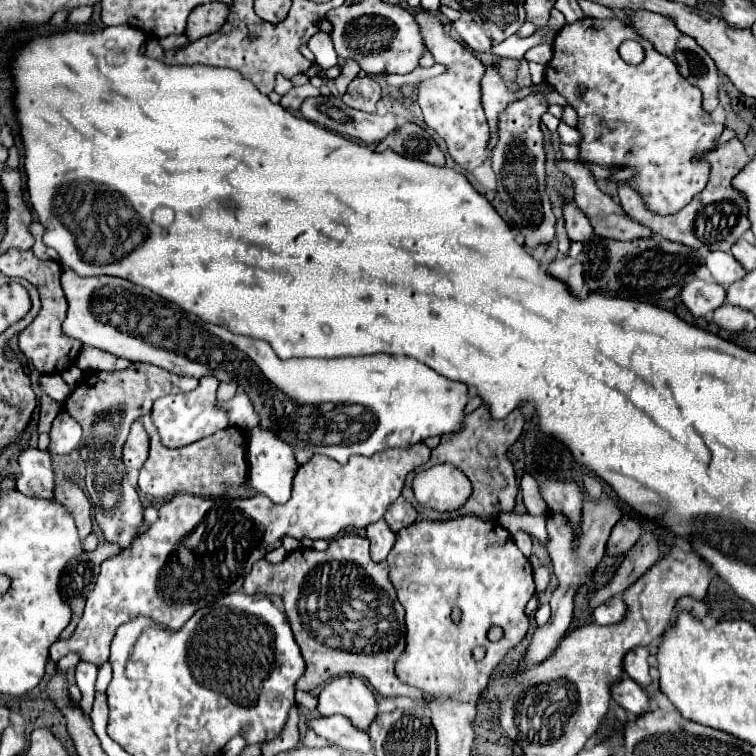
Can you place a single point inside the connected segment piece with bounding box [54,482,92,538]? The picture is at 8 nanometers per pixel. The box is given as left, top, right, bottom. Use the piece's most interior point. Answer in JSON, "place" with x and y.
{"place":[69,495]}

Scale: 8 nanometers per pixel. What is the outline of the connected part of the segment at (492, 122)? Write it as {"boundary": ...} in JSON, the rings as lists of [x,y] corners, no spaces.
{"boundary":[[[496,64],[486,66],[484,78],[480,82],[480,88],[482,88],[482,108],[486,112],[488,126],[490,126],[488,150],[492,150],[496,146],[496,142],[498,142],[498,116],[514,100],[512,100],[512,94],[508,92],[508,86],[500,78]]]}

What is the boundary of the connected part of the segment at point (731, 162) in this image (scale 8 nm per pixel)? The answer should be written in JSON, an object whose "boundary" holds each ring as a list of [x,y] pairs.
{"boundary":[[[732,138],[728,144],[718,146],[700,158],[706,158],[710,162],[708,184],[678,214],[660,216],[660,214],[648,210],[644,206],[644,200],[630,186],[620,186],[620,190],[618,190],[620,204],[628,212],[628,216],[632,216],[632,220],[638,220],[640,224],[652,228],[656,232],[656,236],[660,236],[660,238],[680,242],[694,250],[706,246],[708,250],[730,252],[730,246],[750,228],[750,222],[746,216],[748,208],[744,206],[744,196],[740,196],[736,190],[732,190],[732,184],[730,184],[732,178],[736,176],[736,172],[740,172],[740,168],[744,168],[744,146],[738,138]]]}

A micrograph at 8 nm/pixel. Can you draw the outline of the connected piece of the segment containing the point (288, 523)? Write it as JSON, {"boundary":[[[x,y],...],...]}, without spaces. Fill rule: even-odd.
{"boundary":[[[422,442],[408,448],[388,448],[372,456],[352,456],[346,464],[314,454],[298,468],[292,498],[282,506],[264,494],[238,500],[172,496],[162,504],[158,522],[140,534],[132,548],[102,562],[78,628],[70,638],[50,646],[50,658],[56,662],[68,652],[78,652],[82,662],[102,666],[108,660],[108,648],[118,626],[138,616],[180,630],[196,610],[214,602],[218,594],[240,592],[252,564],[278,548],[284,536],[330,540],[348,526],[366,528],[378,522],[386,506],[400,496],[406,474],[426,464],[428,456],[430,448]]]}

